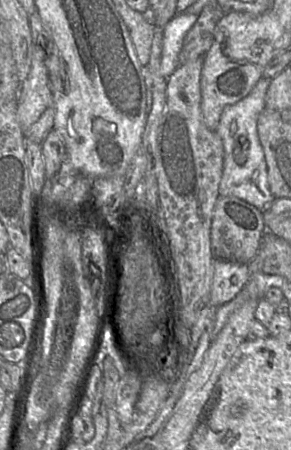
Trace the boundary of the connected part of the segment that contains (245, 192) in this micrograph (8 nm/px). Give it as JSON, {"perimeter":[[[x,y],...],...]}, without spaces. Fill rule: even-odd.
{"perimeter":[[[262,77],[246,97],[235,104],[227,105],[215,130],[224,147],[219,195],[239,198],[262,212],[269,209],[275,199],[269,188],[266,160],[257,132],[257,119],[265,108],[270,80]]]}

